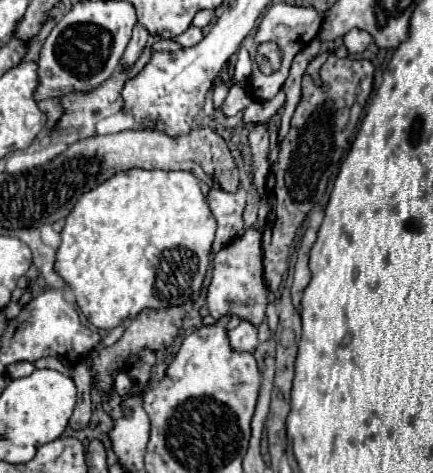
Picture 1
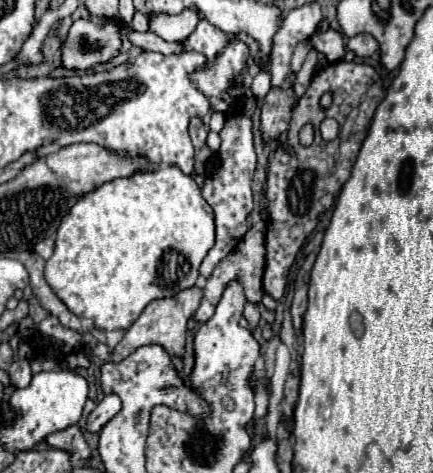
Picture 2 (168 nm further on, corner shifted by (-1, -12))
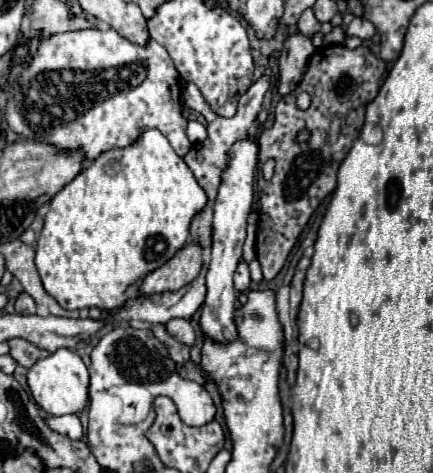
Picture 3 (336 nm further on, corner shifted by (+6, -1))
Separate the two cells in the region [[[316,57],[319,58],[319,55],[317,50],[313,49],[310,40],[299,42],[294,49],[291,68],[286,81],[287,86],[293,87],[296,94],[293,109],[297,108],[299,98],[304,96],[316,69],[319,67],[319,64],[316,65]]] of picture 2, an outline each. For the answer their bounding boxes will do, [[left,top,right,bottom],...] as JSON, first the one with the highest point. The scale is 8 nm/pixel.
[[286,40,313,87],[293,50,319,109]]

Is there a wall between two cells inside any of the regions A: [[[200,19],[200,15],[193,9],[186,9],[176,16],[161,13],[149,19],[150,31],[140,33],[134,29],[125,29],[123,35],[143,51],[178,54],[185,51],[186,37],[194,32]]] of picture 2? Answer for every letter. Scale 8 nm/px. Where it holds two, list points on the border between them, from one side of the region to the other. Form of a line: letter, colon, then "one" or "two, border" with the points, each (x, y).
A: two, border (150, 31), (153, 31), (167, 41), (184, 41)

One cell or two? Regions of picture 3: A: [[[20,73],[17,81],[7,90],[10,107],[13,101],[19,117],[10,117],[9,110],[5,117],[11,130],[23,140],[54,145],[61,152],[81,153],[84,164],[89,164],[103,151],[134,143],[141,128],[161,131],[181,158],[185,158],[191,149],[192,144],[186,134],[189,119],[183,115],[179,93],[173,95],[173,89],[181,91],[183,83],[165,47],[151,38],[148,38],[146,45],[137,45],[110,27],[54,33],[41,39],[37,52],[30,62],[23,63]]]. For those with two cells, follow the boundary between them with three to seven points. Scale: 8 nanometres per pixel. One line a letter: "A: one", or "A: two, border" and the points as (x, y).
A: one

